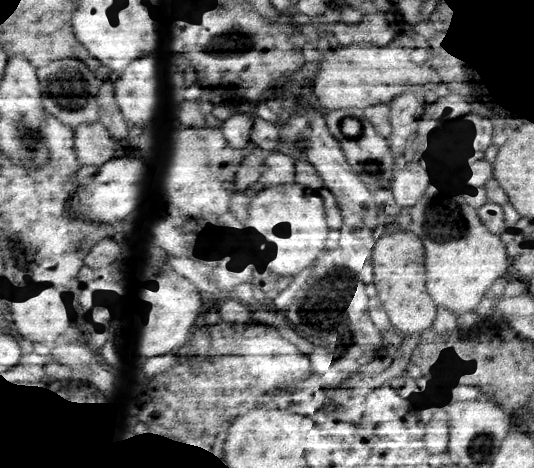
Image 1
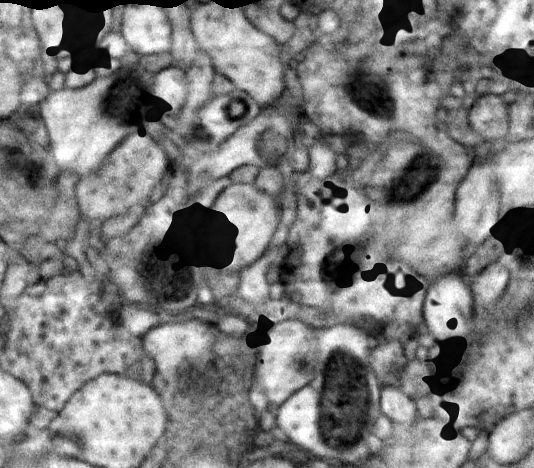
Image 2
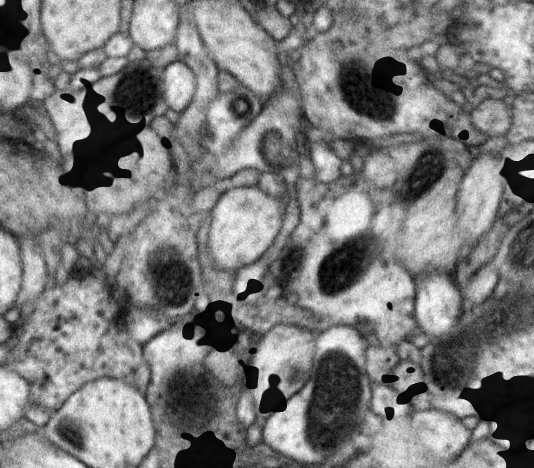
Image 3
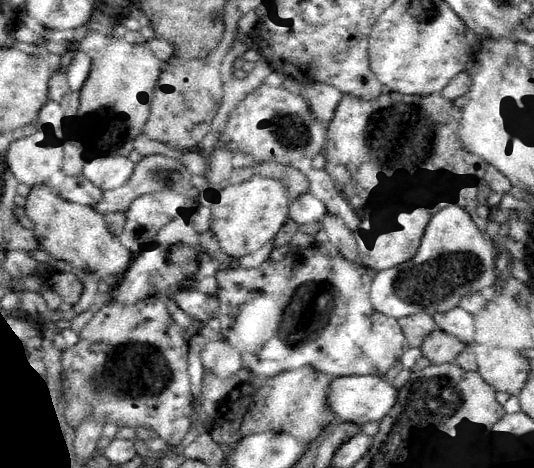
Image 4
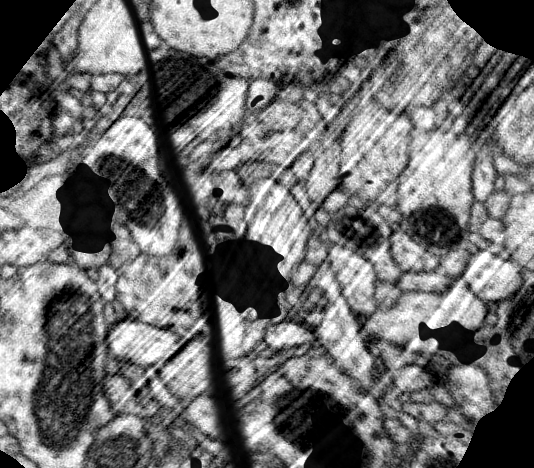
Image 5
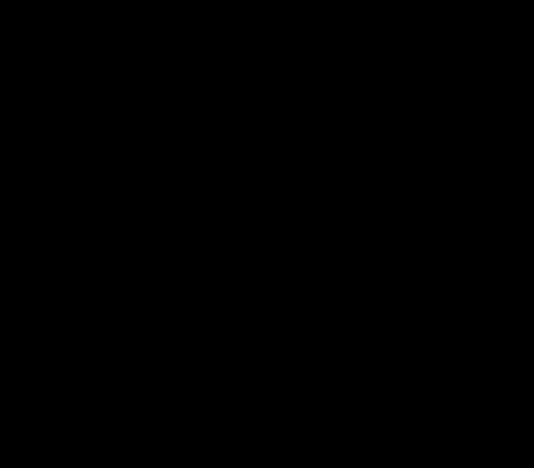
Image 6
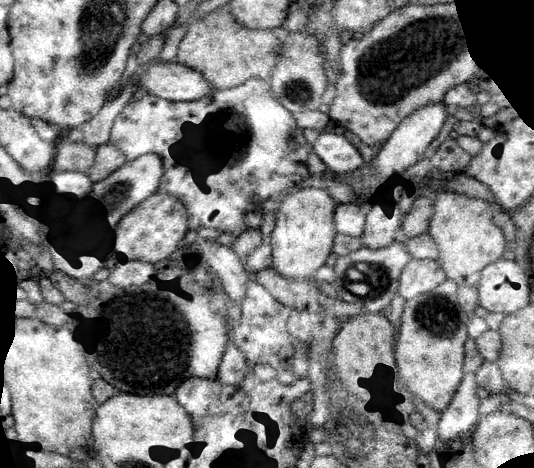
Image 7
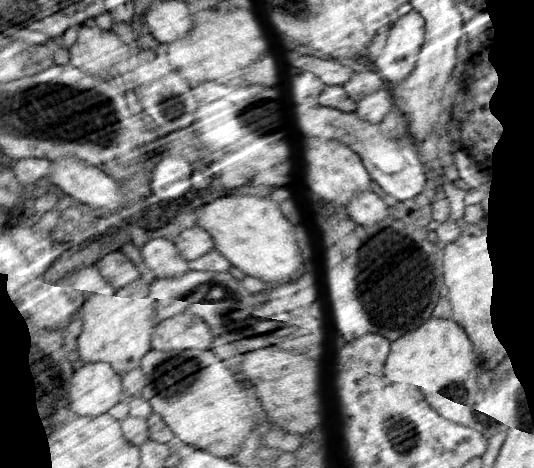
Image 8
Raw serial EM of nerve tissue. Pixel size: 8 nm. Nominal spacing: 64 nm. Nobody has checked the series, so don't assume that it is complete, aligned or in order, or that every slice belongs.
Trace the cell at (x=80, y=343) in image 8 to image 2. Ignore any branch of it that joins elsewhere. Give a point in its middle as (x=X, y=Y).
(x=249, y=58)

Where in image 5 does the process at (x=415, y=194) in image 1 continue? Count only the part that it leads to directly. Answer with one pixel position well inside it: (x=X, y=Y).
(x=409, y=256)

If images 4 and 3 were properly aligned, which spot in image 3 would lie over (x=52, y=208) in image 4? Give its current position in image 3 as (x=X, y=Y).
(x=203, y=22)

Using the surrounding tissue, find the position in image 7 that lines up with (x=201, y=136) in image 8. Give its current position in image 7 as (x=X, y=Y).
(x=286, y=122)

